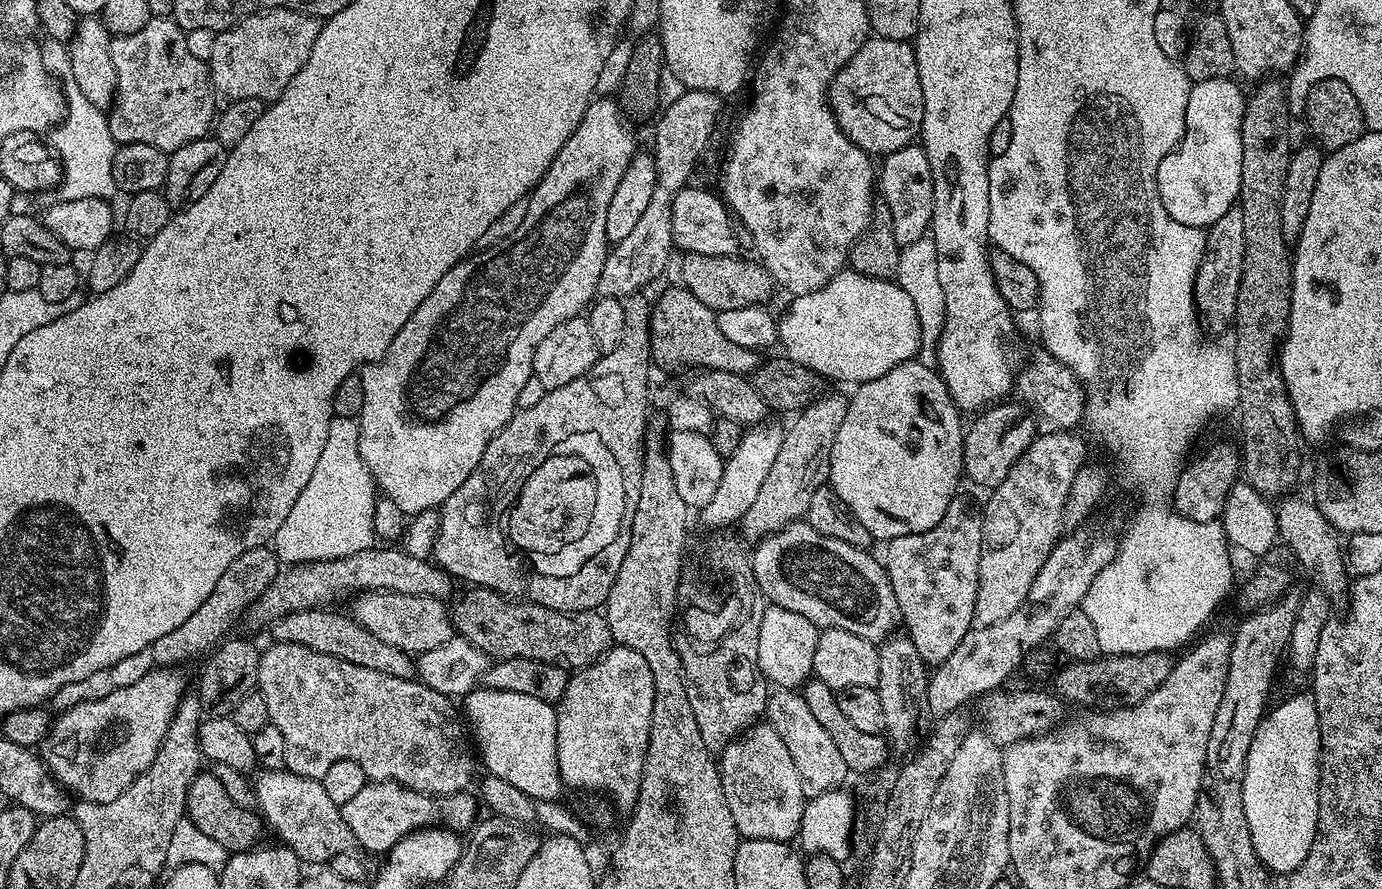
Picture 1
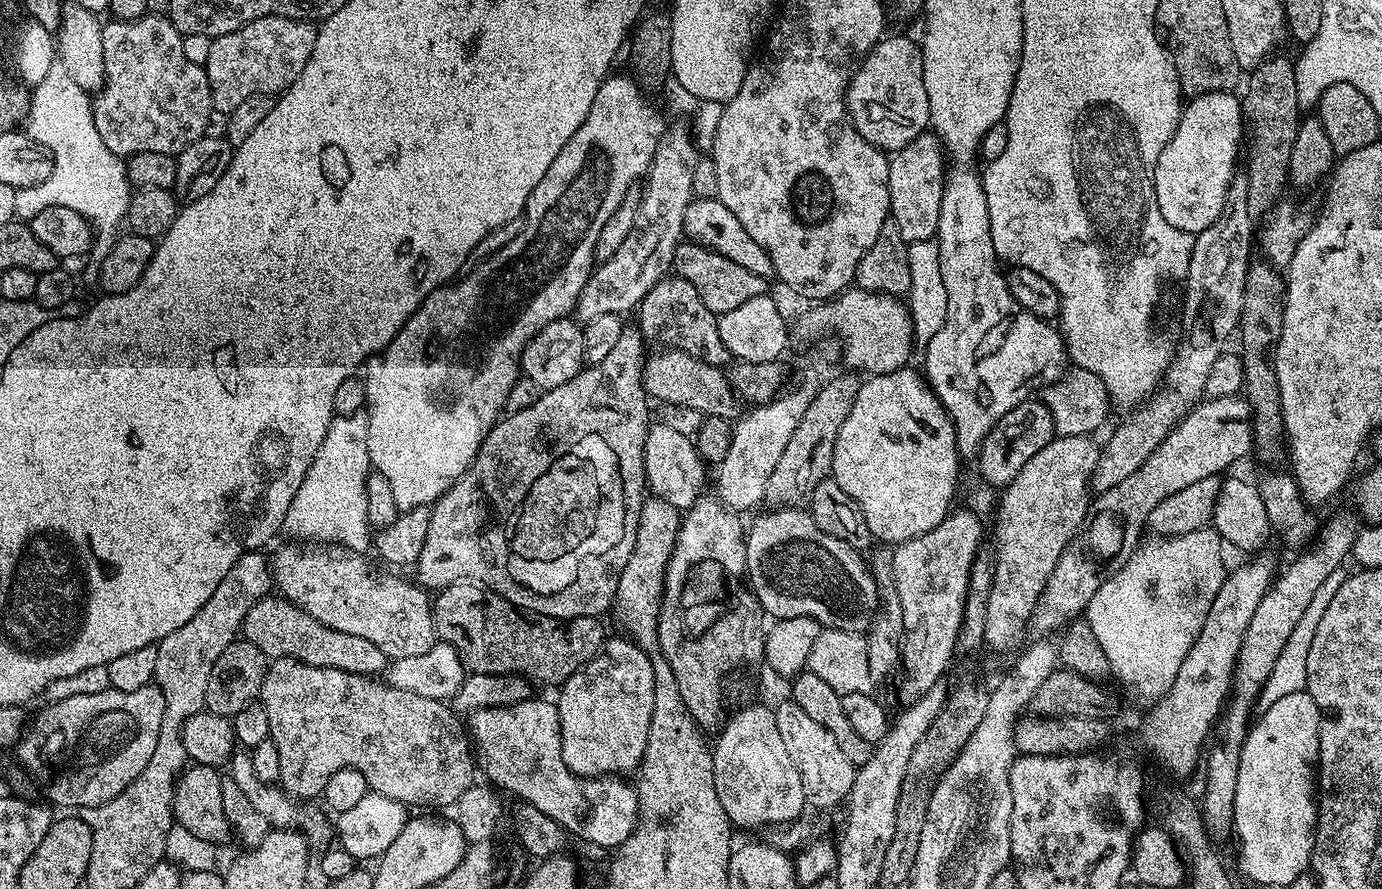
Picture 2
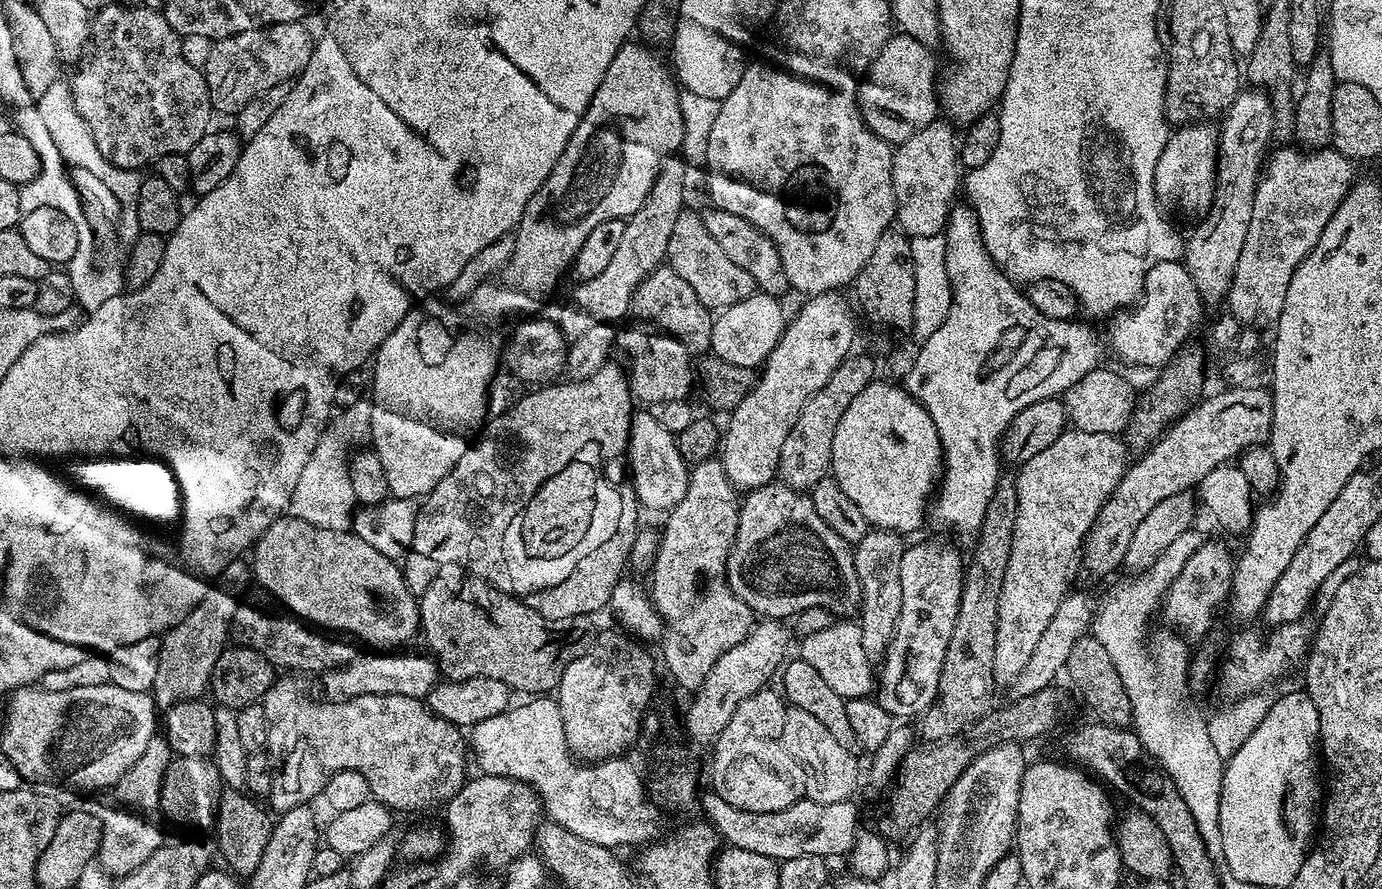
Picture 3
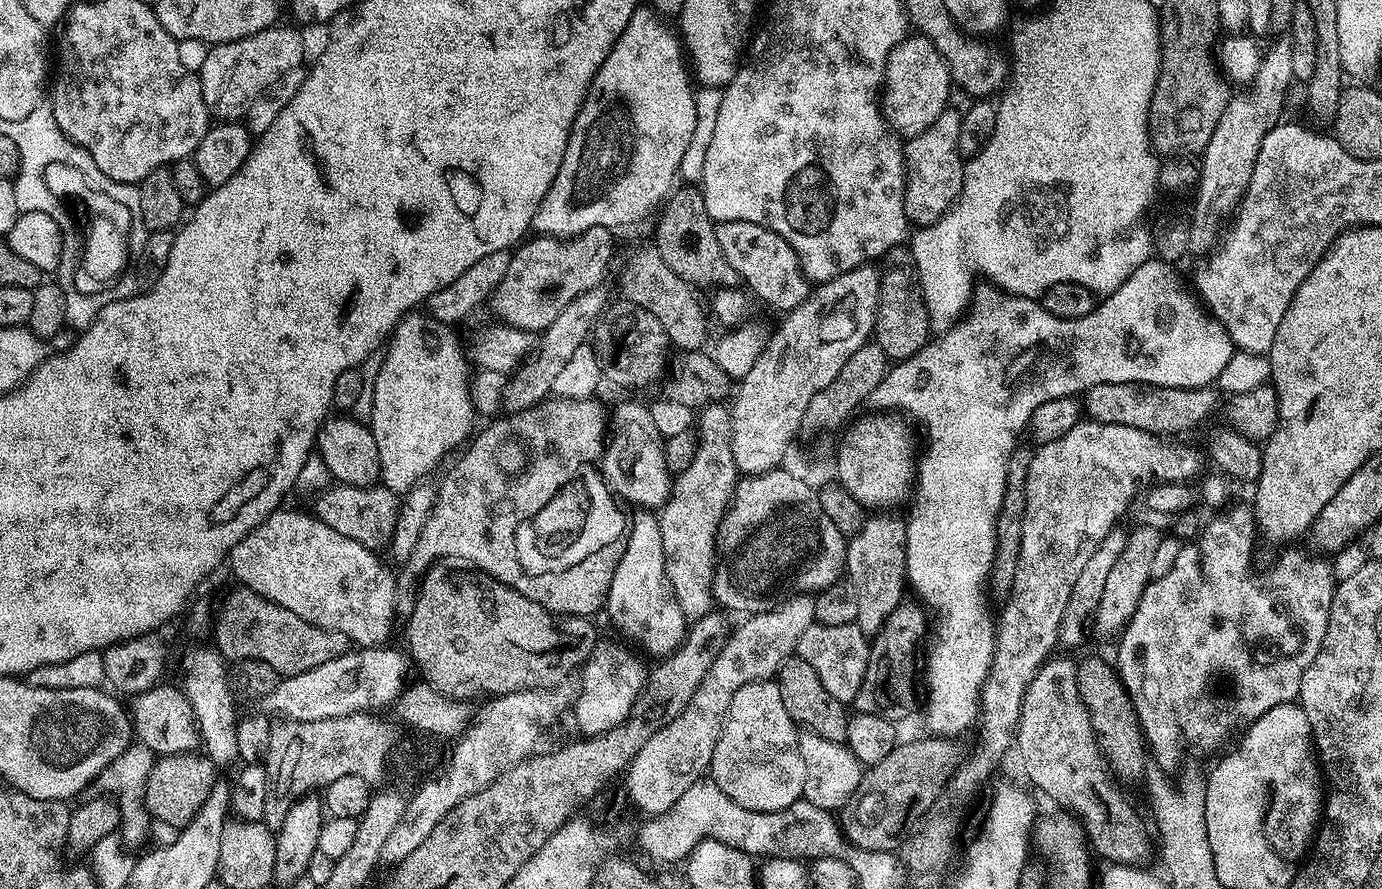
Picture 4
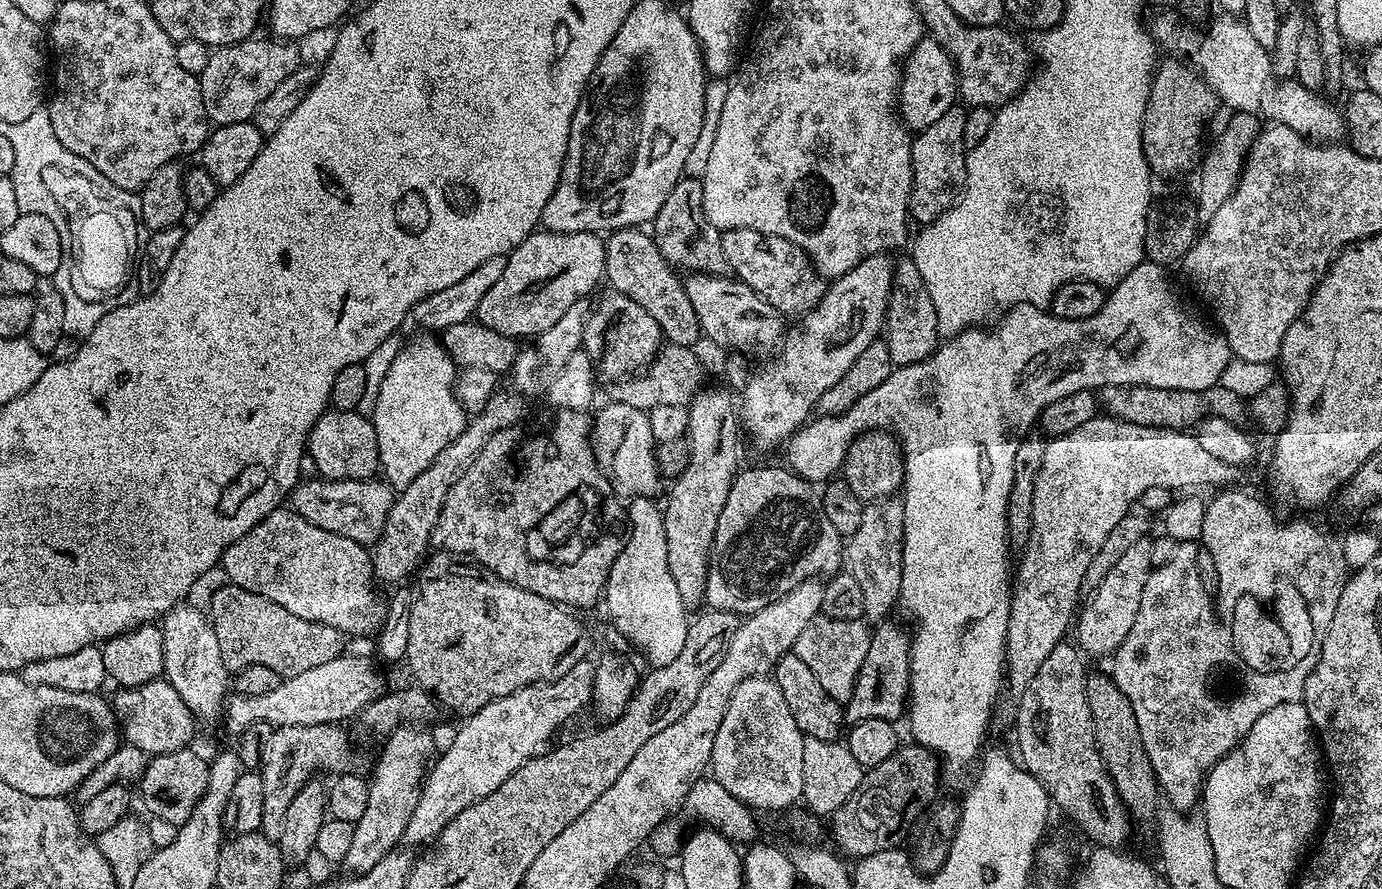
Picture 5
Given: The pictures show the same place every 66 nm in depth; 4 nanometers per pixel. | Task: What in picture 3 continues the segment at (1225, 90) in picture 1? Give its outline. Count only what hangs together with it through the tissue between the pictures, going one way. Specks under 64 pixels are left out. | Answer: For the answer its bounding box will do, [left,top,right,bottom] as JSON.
[1154,122,1219,218]

